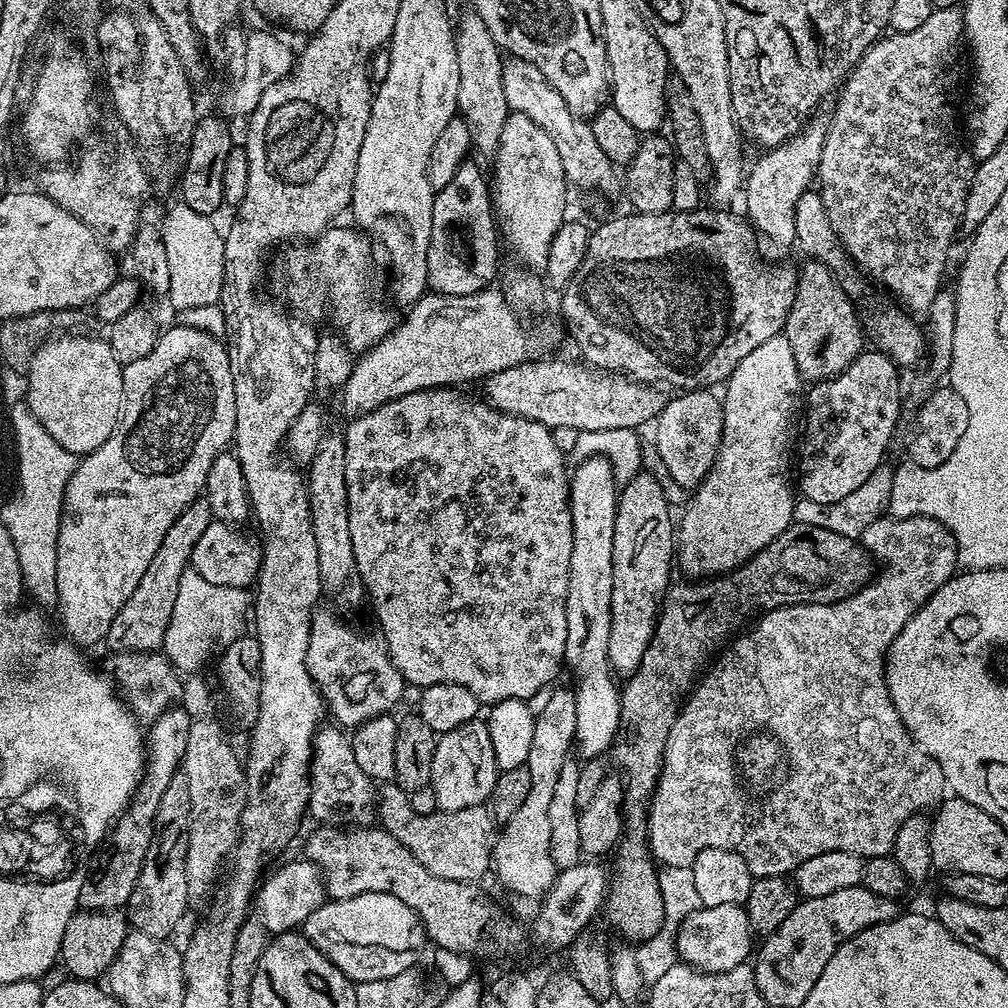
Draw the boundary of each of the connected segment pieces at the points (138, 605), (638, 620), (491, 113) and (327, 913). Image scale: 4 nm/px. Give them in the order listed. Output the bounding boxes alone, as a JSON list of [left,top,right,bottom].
[[106,498,214,653],[608,470,676,678],[455,10,509,158],[302,892,426,982]]

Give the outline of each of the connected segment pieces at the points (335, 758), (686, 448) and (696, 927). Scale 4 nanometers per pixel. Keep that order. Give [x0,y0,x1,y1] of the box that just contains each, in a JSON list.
[[308,727,374,826],[654,390,724,490],[676,904,754,972]]

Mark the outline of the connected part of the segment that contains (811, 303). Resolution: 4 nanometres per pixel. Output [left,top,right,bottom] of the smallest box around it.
[782,258,866,382]

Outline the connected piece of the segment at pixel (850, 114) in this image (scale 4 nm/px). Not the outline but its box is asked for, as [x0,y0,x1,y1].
[818,7,974,314]

